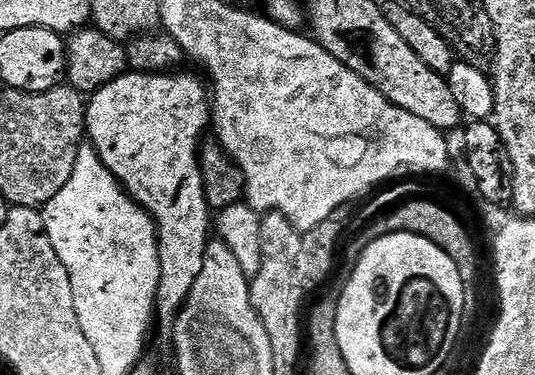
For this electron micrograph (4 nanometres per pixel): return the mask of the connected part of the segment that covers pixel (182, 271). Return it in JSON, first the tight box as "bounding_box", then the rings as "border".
{"bounding_box":[84,73,214,328],"border":[[[125,73],[95,92],[87,100],[84,112],[87,142],[128,196],[147,211],[156,224],[156,238],[160,245],[160,284],[156,290],[158,323],[168,328],[175,324],[198,273],[202,273],[204,255],[210,242],[208,231],[210,235],[214,227],[214,215],[206,201],[204,178],[200,172],[204,130],[210,127],[210,91],[199,74],[180,74],[184,73]]]}

